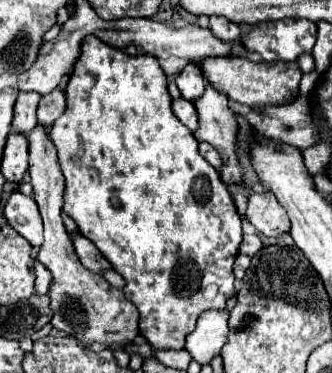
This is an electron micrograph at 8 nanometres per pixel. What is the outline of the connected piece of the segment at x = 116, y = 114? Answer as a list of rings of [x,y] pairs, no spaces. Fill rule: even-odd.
[[[90,35],[86,37],[86,41],[82,41],[80,57],[74,63],[74,71],[70,75],[70,81],[64,93],[66,93],[66,111],[54,121],[54,125],[48,131],[48,137],[58,151],[58,161],[60,161],[64,179],[66,179],[64,213],[70,219],[74,219],[80,233],[86,239],[90,239],[98,247],[98,251],[112,263],[114,271],[118,271],[124,277],[126,299],[132,301],[136,309],[140,311],[140,333],[148,339],[148,343],[156,349],[182,349],[184,339],[196,329],[198,317],[208,309],[224,309],[228,297],[236,293],[232,265],[238,255],[238,245],[242,241],[242,221],[240,221],[240,215],[236,213],[228,187],[222,183],[220,173],[204,157],[200,157],[198,141],[192,135],[192,131],[188,131],[186,125],[182,125],[176,119],[172,111],[172,97],[168,93],[168,79],[156,57],[150,57],[148,53],[140,53],[132,57],[124,53],[122,49],[114,49],[98,41],[98,37]]]

